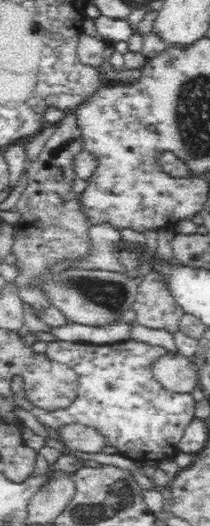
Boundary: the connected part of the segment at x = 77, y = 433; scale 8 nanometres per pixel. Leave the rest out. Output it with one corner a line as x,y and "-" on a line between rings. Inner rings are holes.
78,423
65,424
56,429
65,449
81,453
99,453
107,446
106,440
94,429

